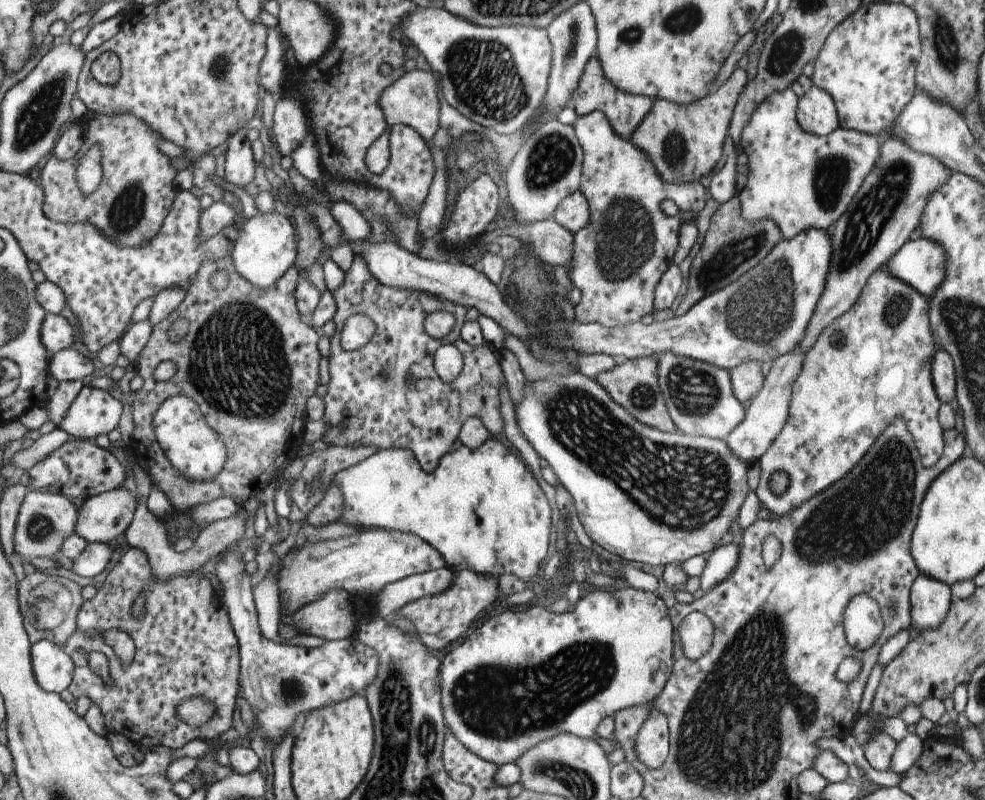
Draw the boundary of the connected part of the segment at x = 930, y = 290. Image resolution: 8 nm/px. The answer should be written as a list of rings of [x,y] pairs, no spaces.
[[[925,237],[908,239],[883,267],[929,299],[945,278],[946,254],[941,243]]]

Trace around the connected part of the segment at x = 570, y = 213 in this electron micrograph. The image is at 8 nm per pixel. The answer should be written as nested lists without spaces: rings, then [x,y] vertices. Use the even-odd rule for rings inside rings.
[[[578,190],[568,194],[557,205],[551,219],[571,234],[576,233],[589,220],[589,207],[585,197]]]

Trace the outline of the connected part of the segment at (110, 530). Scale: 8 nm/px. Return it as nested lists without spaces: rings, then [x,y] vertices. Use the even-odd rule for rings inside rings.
[[[123,487],[86,498],[78,508],[74,532],[87,543],[113,544],[129,526],[136,500]]]

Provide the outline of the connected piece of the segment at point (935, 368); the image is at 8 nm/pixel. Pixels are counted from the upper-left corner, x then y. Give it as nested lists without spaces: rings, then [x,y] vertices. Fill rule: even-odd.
[[[936,349],[930,360],[930,373],[937,398],[941,403],[949,405],[955,396],[954,366],[949,353]]]

